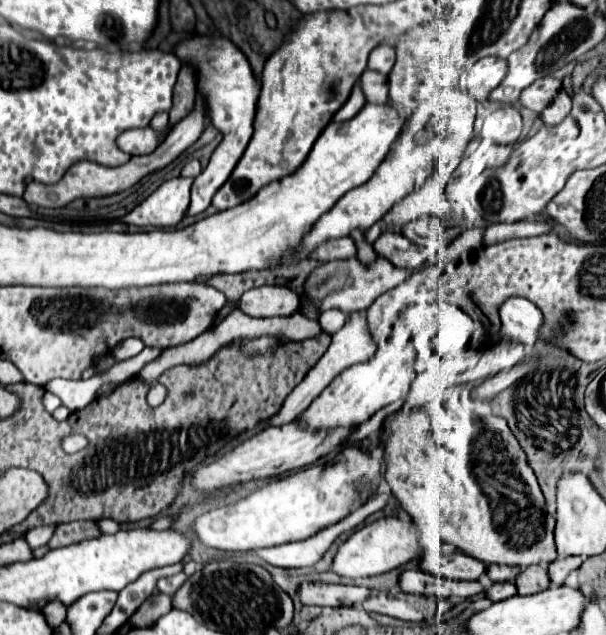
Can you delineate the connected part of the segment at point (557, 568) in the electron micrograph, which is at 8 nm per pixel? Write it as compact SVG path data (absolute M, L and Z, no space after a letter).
M567 556L567 558L557 558L553 564L549 564L549 580L553 586L561 586L565 576L571 570L577 570L581 566L581 556Z

